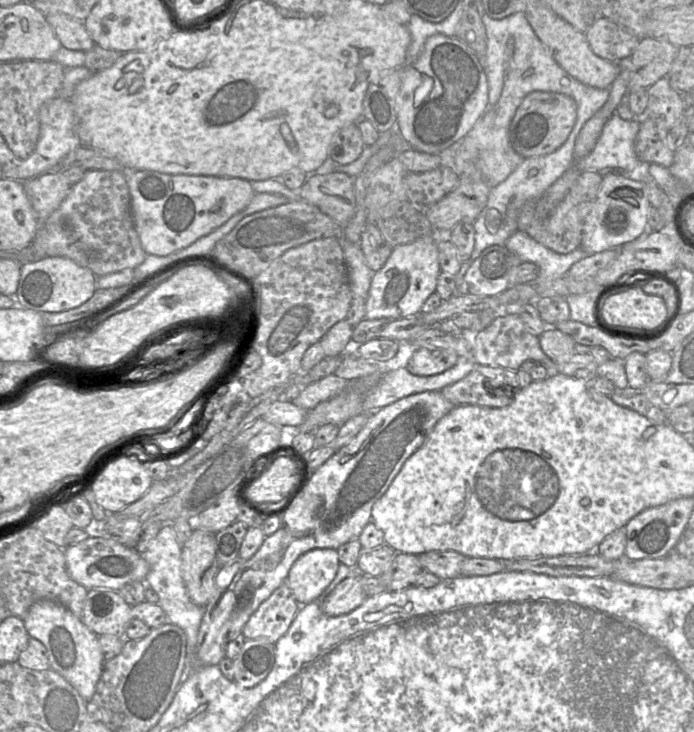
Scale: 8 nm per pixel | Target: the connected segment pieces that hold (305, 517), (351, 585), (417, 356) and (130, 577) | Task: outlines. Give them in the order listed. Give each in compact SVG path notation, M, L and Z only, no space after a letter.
M425 391L406 396L375 412L367 423L343 448L335 452L314 472L309 470L291 494L283 508L274 516L280 517L280 528L266 536L258 551L247 561L238 561L219 569L214 579L213 598L203 608L199 627L195 660L200 666L218 665L225 658L227 644L239 635L250 616L275 589L286 581L294 562L305 552L316 548L337 549L342 544L358 539L364 527L371 521L375 502L386 492L406 460L425 442L437 422L454 406L440 391Z
M356 572L342 580L322 601L322 610L328 616L350 613L367 598Z
M416 348L405 368L418 376L431 376L451 368L459 360L450 349Z
M88 537L64 549L69 576L88 590L108 589L118 591L125 584L144 582L149 565L135 549L101 537Z

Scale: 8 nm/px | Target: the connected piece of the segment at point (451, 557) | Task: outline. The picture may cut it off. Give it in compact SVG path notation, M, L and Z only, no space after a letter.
M429 551L419 554L423 570L442 579L452 579L461 575L461 565L466 558L456 551Z

